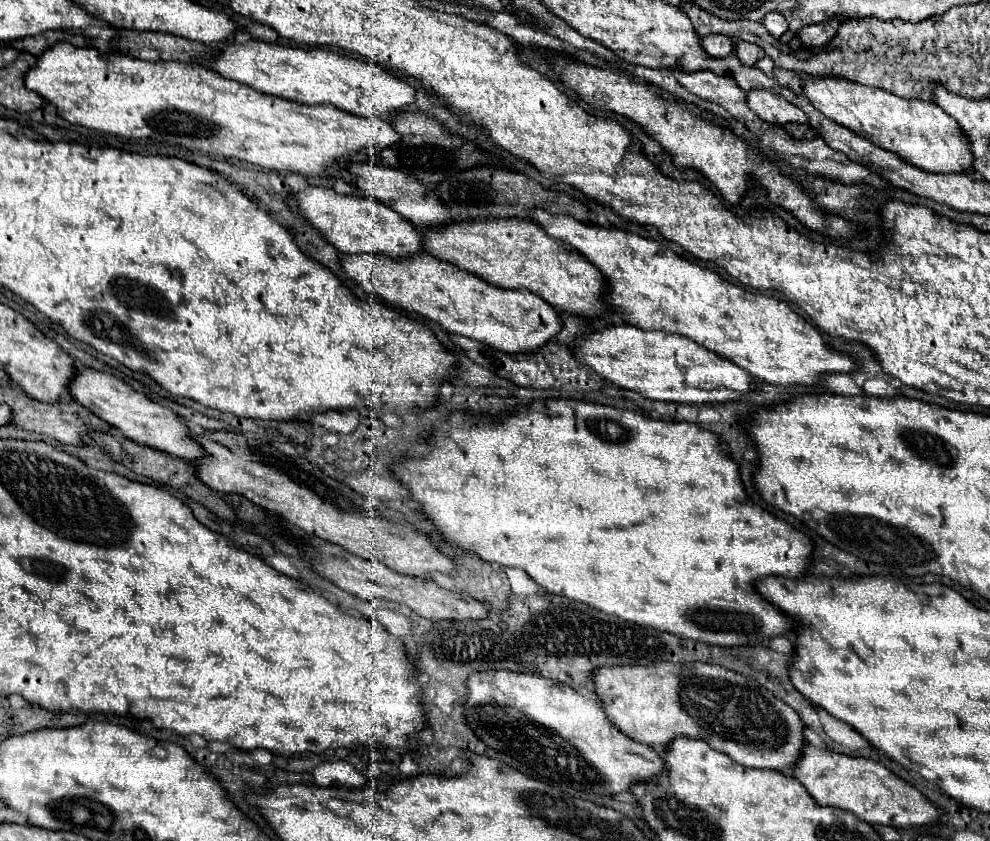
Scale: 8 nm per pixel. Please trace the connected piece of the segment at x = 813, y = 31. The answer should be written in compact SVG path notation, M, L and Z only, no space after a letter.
M832 18L830 22L822 22L822 24L816 24L816 26L806 26L804 30L799 31L797 34L787 31L786 34L778 40L782 42L782 44L787 44L792 38L798 37L802 44L812 46L814 50L820 50L820 48L824 48L824 46L834 38L838 26L840 26L838 20Z

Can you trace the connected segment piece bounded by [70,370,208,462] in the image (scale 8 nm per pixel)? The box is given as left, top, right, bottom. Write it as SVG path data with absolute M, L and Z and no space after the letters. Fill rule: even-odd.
M82 370L74 376L74 382L70 384L70 392L78 404L90 408L98 418L116 426L118 430L122 430L124 436L128 436L134 442L164 450L168 454L174 454L190 462L208 454L196 442L194 434L188 430L186 422L176 412L152 402L148 396L134 390L132 386L128 386L124 380L116 378L114 374L98 372L98 370Z

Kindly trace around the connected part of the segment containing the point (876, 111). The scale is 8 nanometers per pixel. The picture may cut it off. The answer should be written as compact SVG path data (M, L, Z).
M808 78L804 82L804 94L826 118L836 120L858 136L872 140L876 146L898 154L904 162L916 168L934 174L968 174L974 170L974 158L966 134L962 128L958 128L954 118L950 118L940 106L932 102L906 100L882 88L870 88L840 78Z

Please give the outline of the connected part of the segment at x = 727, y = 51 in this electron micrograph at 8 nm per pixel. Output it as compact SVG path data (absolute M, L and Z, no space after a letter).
M714 34L714 36L706 36L706 38L702 40L702 44L704 44L706 52L708 52L710 56L716 56L716 58L730 56L732 50L734 50L732 40L730 40L728 36L718 36L718 34Z

